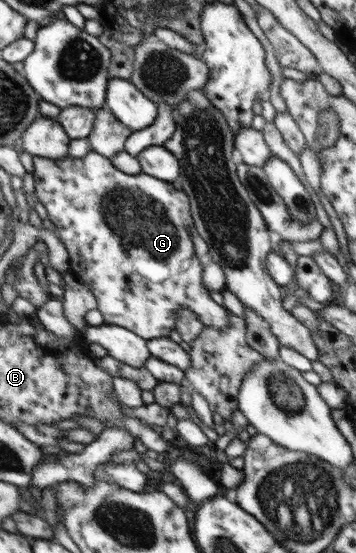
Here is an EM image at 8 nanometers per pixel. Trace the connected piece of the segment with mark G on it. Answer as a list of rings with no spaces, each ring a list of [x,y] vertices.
[[[93,150],[89,151],[83,158],[51,160],[47,157],[32,155],[32,159],[34,162],[32,174],[34,175],[35,181],[33,195],[45,206],[48,212],[48,219],[55,224],[56,235],[68,250],[70,274],[86,282],[93,296],[97,299],[97,309],[101,312],[105,323],[125,327],[127,330],[132,330],[145,340],[169,337],[169,332],[176,328],[175,312],[179,307],[188,308],[195,314],[198,314],[199,320],[204,326],[209,325],[210,327],[220,329],[228,323],[228,314],[226,313],[225,307],[211,299],[208,290],[203,284],[204,263],[197,258],[195,250],[193,249],[193,240],[191,239],[190,230],[192,230],[192,228],[195,229],[196,226],[191,214],[189,197],[185,194],[185,191],[175,189],[172,183],[145,173],[136,175],[125,174],[125,172],[117,170],[110,159]]]

